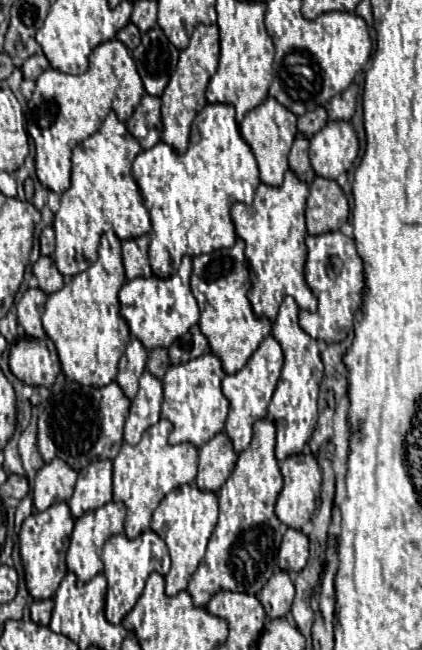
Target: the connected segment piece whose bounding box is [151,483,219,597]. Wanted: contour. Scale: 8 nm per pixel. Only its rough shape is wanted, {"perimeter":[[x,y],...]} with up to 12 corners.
{"perimeter":[[173,489],[151,529],[167,543],[169,597],[187,589],[217,525],[217,495]]}

